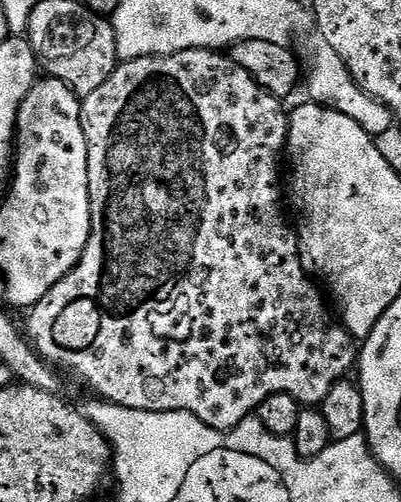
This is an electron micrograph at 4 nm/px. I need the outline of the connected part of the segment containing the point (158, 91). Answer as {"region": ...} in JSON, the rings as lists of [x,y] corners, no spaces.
{"region":[[[193,48],[171,56],[145,56],[135,60],[121,61],[118,69],[108,78],[108,82],[104,82],[104,86],[92,90],[92,94],[84,97],[82,100],[82,129],[84,130],[84,142],[88,142],[88,194],[90,195],[88,246],[84,246],[84,254],[76,267],[67,276],[60,278],[60,282],[56,282],[56,286],[52,286],[52,290],[48,290],[48,294],[44,294],[44,298],[40,298],[40,302],[29,309],[27,316],[30,317],[27,318],[26,324],[24,322],[25,335],[33,344],[35,352],[47,364],[51,366],[63,364],[64,367],[71,368],[94,391],[91,393],[97,394],[109,403],[145,412],[187,412],[200,418],[200,422],[204,422],[210,428],[215,428],[217,432],[228,432],[231,428],[235,428],[240,421],[251,419],[257,413],[260,402],[264,402],[264,398],[272,398],[272,394],[288,394],[300,406],[320,406],[324,402],[324,398],[328,398],[328,390],[332,390],[332,386],[336,386],[336,382],[345,380],[351,375],[350,367],[353,364],[355,367],[360,360],[359,345],[356,343],[354,335],[336,319],[335,313],[331,309],[331,313],[326,309],[327,297],[325,295],[322,297],[318,293],[319,285],[315,283],[311,273],[307,272],[302,264],[302,252],[298,248],[297,231],[292,227],[291,221],[290,224],[286,221],[286,216],[282,213],[284,184],[283,181],[282,184],[278,181],[278,163],[281,160],[283,163],[286,139],[290,129],[287,109],[284,110],[282,107],[284,107],[283,101],[268,94],[268,90],[261,88],[252,78],[252,74],[238,68],[236,62],[230,59],[229,55],[209,48]]]}

